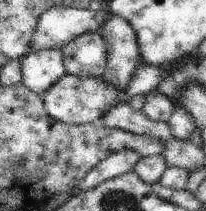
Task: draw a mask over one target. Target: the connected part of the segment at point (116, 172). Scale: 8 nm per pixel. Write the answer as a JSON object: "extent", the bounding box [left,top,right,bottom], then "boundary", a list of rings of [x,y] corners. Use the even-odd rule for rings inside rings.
{"extent":[75,148,141,193],"boundary":[[[124,148],[120,152],[114,152],[104,158],[87,176],[82,180],[82,183],[78,186],[75,192],[82,193],[86,190],[94,190],[112,178],[123,176],[124,174],[134,171],[136,164],[141,160],[140,154],[130,150],[130,148]]]}

